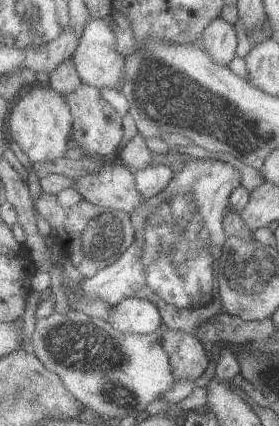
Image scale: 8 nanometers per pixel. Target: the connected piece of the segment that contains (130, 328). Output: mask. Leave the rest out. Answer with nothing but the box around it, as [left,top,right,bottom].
[109,299,161,334]

